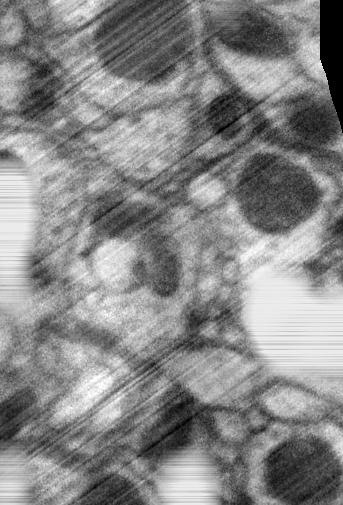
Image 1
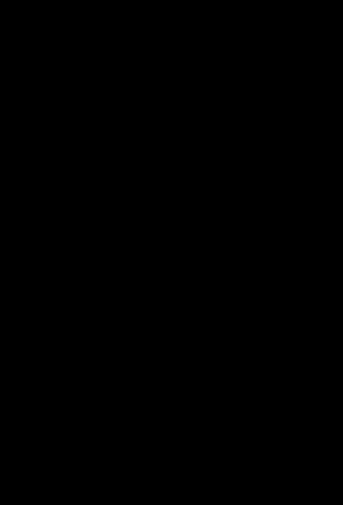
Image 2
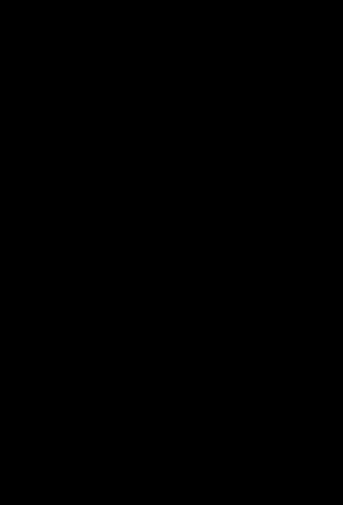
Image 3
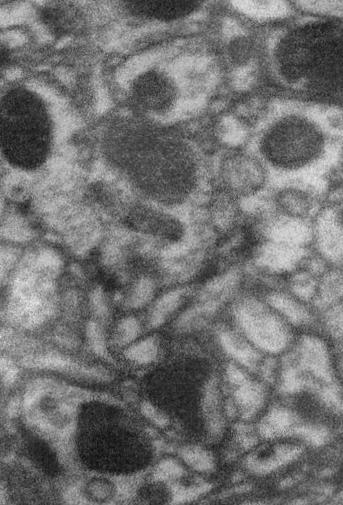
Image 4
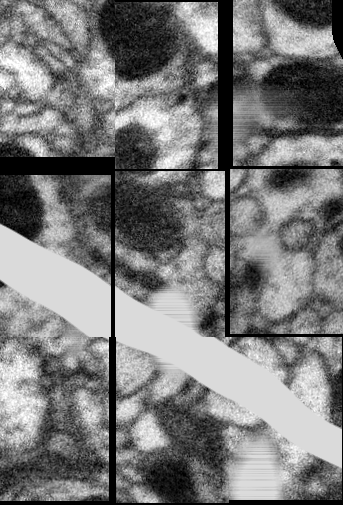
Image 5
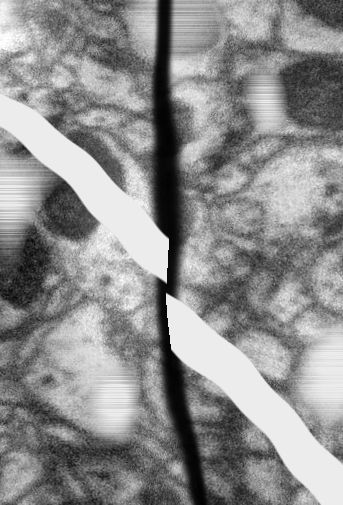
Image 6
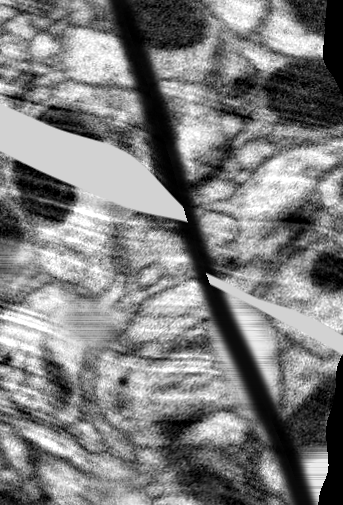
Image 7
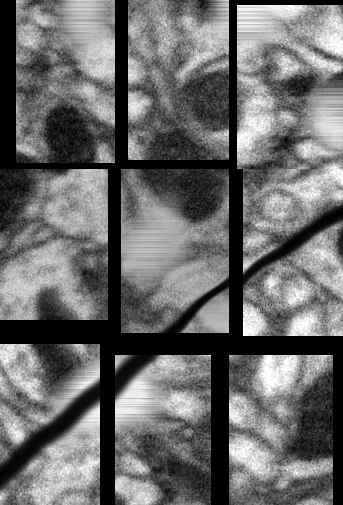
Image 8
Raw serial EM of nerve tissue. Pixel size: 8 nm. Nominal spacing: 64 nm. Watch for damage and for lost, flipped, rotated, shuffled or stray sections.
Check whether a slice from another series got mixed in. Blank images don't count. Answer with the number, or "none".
none

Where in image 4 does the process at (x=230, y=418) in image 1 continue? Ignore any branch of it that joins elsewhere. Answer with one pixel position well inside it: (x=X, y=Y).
(x=252, y=395)

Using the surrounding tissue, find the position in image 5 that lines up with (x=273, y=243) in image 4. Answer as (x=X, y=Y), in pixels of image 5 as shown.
(x=276, y=284)

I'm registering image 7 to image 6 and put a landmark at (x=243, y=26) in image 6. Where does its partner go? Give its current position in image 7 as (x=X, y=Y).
(x=235, y=28)

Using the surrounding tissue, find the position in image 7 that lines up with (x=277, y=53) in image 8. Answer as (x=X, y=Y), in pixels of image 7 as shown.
(x=226, y=52)

